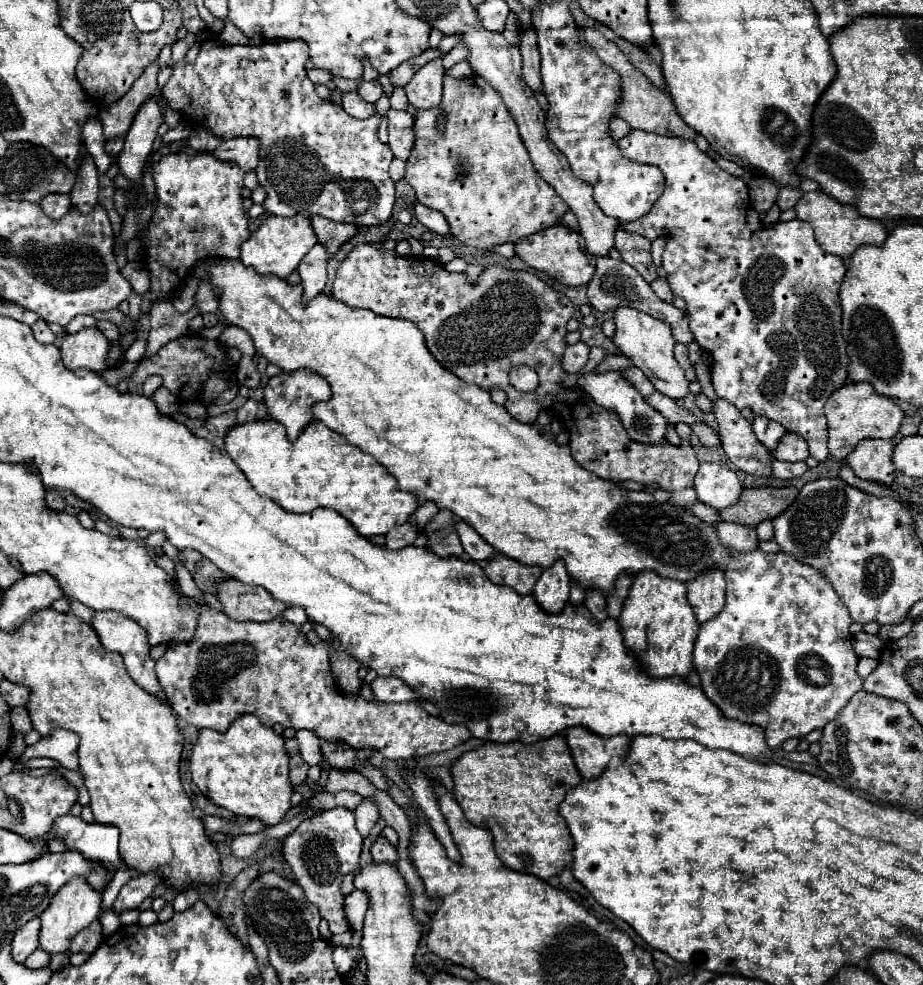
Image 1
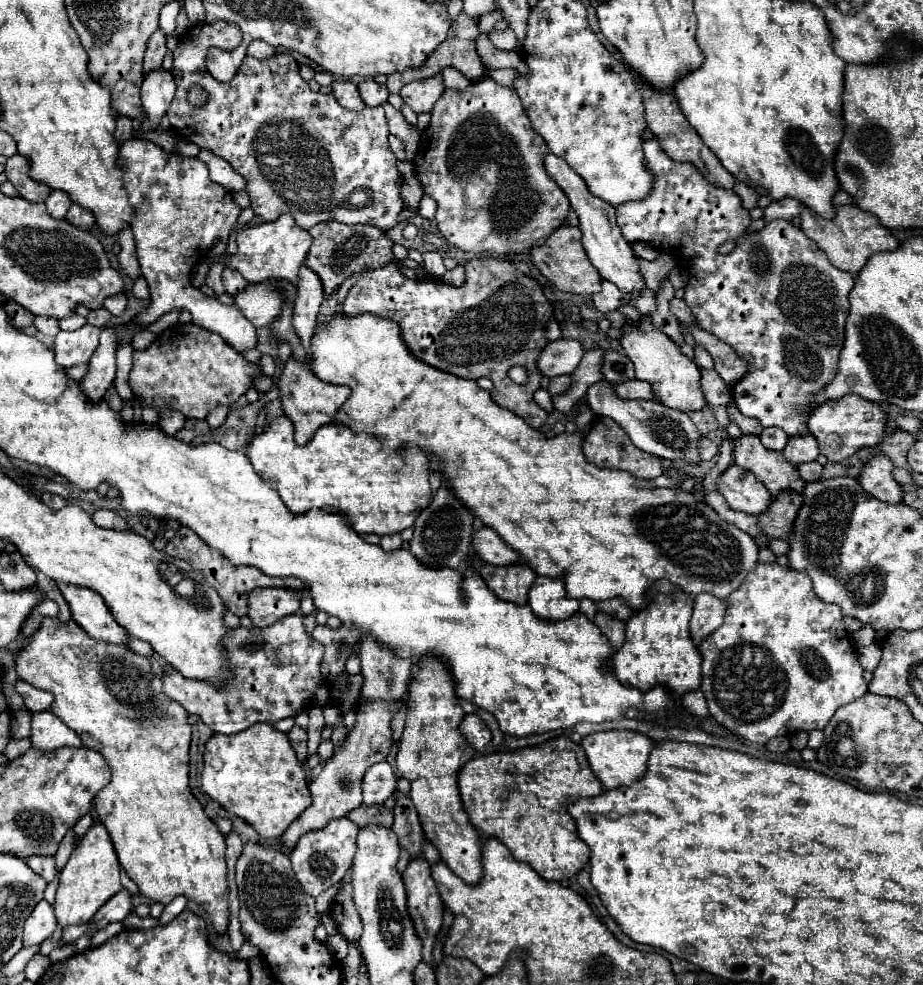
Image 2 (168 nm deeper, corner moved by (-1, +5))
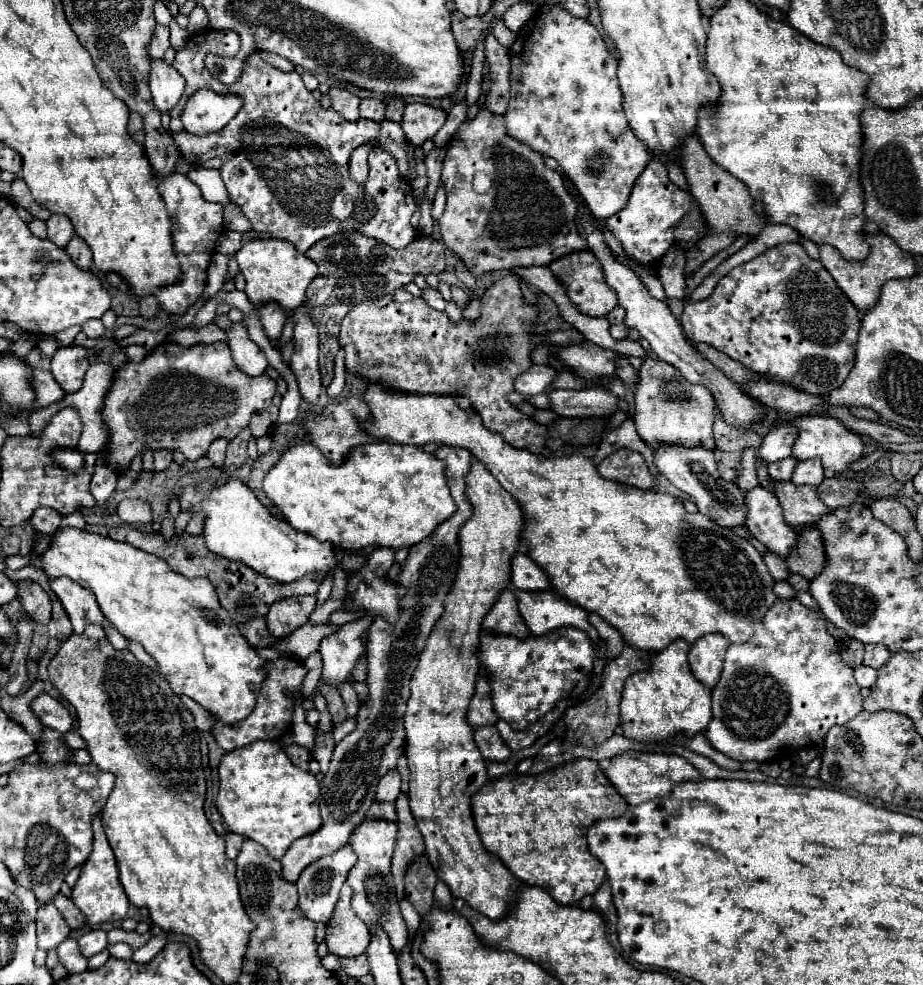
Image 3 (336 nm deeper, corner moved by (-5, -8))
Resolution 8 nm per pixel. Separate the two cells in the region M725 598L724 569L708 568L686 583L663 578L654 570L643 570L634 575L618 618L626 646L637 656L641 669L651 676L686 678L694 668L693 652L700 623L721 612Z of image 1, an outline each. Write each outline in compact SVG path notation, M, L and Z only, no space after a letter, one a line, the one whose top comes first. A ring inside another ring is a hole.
M708 568L686 582L686 586L688 602L698 623L706 622L721 612L726 598L724 569Z
M654 570L639 572L633 577L618 619L626 646L632 649L633 655L637 656L637 661L644 672L656 678L666 678L669 675L686 678L689 671L694 668L693 652L700 623L688 602L686 583L672 578L663 578Z

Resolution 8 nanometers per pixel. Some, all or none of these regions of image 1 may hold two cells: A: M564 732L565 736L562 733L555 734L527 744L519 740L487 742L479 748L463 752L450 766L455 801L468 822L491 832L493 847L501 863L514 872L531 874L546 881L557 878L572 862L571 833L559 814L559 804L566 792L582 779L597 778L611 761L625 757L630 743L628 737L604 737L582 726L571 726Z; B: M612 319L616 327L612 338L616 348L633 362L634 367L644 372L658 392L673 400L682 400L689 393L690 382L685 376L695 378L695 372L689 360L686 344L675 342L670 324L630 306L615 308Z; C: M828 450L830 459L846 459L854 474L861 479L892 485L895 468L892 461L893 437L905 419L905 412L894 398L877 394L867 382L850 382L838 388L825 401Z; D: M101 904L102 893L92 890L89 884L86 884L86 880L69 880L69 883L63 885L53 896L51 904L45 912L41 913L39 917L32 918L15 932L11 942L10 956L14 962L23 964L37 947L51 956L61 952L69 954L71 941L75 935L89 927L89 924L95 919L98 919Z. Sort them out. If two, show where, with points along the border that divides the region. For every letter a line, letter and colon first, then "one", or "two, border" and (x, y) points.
A: two, border (564, 736), (574, 766), (582, 778)
B: two, border (676, 343), (673, 346), (673, 354), (685, 375)
C: two, border (890, 439), (864, 437), (846, 456), (846, 459)
D: two, border (39, 917), (38, 932), (38, 946)

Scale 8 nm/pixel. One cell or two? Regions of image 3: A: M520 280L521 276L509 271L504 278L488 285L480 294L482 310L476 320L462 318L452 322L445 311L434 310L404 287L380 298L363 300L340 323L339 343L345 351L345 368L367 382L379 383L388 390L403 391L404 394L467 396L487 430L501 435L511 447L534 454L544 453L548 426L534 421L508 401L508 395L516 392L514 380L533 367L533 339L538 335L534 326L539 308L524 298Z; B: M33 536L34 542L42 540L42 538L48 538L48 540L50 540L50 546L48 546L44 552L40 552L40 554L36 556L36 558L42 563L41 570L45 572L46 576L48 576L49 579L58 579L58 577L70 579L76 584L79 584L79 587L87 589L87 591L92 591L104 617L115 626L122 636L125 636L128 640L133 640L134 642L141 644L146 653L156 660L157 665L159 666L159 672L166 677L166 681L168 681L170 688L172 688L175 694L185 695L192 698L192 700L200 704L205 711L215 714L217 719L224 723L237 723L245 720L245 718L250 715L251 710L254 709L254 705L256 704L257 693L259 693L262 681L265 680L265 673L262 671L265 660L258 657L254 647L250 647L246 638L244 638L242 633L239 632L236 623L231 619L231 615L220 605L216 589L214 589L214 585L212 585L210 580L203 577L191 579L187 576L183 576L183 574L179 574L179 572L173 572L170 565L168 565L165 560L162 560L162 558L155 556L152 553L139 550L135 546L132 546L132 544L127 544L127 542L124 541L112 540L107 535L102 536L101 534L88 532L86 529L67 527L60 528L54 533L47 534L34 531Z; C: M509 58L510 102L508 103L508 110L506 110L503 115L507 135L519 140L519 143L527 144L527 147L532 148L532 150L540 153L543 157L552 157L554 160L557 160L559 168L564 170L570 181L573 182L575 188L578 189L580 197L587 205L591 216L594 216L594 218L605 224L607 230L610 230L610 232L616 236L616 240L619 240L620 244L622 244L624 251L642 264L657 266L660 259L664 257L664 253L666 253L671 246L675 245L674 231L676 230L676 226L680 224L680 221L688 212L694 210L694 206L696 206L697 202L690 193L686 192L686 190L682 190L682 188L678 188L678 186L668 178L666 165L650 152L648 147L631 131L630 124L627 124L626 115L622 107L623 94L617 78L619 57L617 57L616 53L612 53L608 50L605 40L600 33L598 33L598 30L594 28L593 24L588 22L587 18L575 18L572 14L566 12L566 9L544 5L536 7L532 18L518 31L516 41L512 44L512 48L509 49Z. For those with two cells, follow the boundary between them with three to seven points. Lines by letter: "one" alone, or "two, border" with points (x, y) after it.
A: one
B: one
C: two, border (654, 156), (637, 176), (626, 205), (602, 222)

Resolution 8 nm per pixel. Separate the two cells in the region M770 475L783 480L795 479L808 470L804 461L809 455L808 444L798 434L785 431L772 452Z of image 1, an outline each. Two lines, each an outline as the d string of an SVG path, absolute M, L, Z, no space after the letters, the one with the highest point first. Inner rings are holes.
M785 431L777 446L772 452L776 460L785 462L806 461L809 455L808 444L798 434Z
M772 457L770 461L770 475L783 480L795 479L808 470L804 461L785 462Z

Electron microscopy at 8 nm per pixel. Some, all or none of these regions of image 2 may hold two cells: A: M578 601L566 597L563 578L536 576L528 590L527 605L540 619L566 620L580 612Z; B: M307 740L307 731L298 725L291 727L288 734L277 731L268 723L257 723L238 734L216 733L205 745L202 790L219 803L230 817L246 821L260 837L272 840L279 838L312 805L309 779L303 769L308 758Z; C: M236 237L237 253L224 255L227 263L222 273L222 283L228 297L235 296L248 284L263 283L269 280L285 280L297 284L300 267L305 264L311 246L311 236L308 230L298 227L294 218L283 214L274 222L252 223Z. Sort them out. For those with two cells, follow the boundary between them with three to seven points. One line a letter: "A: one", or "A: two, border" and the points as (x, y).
A: one
B: two, border (287, 734), (288, 742), (293, 748), (296, 758), (303, 765)
C: two, border (227, 266), (233, 267), (249, 283)

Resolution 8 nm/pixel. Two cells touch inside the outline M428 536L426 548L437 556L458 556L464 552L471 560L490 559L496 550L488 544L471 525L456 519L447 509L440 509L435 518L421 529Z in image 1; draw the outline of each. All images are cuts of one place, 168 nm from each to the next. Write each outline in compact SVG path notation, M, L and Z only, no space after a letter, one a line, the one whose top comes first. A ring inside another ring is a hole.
M440 509L435 518L421 532L428 536L426 548L437 556L458 556L464 554L463 545L455 531L456 517L450 510Z
M456 519L455 531L459 535L464 552L471 560L479 561L490 559L496 550L488 544L471 525L464 520Z

